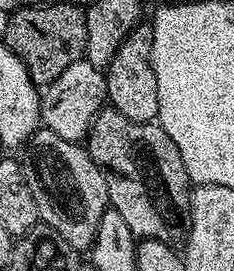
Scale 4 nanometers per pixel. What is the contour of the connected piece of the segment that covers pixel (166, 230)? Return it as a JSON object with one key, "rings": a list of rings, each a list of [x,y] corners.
{"rings":[[[105,107],[97,114],[97,117],[89,128],[87,148],[94,163],[107,170],[105,182],[107,183],[107,191],[109,192],[110,206],[115,211],[119,211],[119,215],[123,215],[127,227],[131,227],[133,236],[138,239],[155,239],[156,241],[162,241],[174,247],[180,246],[189,235],[189,195],[191,192],[191,182],[187,175],[187,167],[183,167],[183,159],[179,155],[179,147],[175,147],[175,143],[171,143],[167,131],[163,131],[160,124],[150,123],[148,121],[132,121],[131,119],[127,119],[127,115],[123,115],[118,109]]]}

